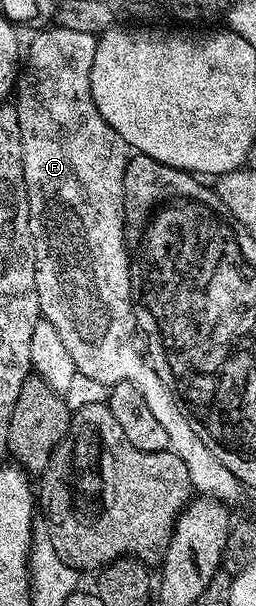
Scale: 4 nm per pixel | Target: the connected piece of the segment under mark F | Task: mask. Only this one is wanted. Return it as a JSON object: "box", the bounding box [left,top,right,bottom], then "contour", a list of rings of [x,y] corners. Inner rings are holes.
{"box":[16,25,240,504],"contour":[[[55,25],[53,27],[54,30],[50,29],[39,29],[37,31],[38,35],[31,40],[30,51],[27,54],[25,51],[24,65],[21,67],[20,77],[16,82],[16,98],[18,94],[16,109],[18,112],[18,123],[20,124],[20,140],[22,141],[24,184],[26,185],[26,195],[28,196],[28,232],[30,233],[32,252],[34,253],[38,313],[45,321],[52,324],[52,328],[56,328],[56,332],[60,332],[60,340],[64,340],[64,348],[68,348],[68,356],[72,356],[72,364],[75,371],[81,377],[83,374],[84,377],[91,378],[94,382],[106,382],[105,384],[127,382],[132,384],[132,388],[140,388],[140,396],[144,396],[144,401],[148,403],[149,410],[155,414],[156,421],[164,427],[164,432],[168,432],[170,449],[173,450],[176,456],[180,456],[180,460],[184,460],[184,464],[188,468],[191,487],[199,495],[207,498],[216,498],[223,504],[231,504],[230,502],[237,500],[238,490],[240,491],[238,479],[232,476],[232,472],[228,472],[228,468],[224,468],[224,464],[220,464],[220,460],[216,460],[216,456],[212,456],[212,452],[208,452],[208,448],[204,448],[204,440],[200,440],[200,436],[196,436],[196,432],[192,432],[192,427],[188,425],[188,420],[184,420],[184,412],[180,412],[180,408],[176,408],[173,389],[164,379],[156,376],[154,366],[151,363],[146,363],[140,355],[130,354],[130,337],[134,334],[134,306],[130,303],[130,258],[132,262],[132,254],[131,251],[130,254],[126,251],[128,227],[126,225],[124,176],[126,175],[126,166],[130,163],[132,157],[132,151],[126,145],[124,139],[108,124],[108,120],[104,120],[104,116],[100,116],[100,112],[92,100],[90,77],[92,76],[92,56],[96,56],[97,37],[88,32],[72,32],[72,28],[64,28],[60,25]]]}

